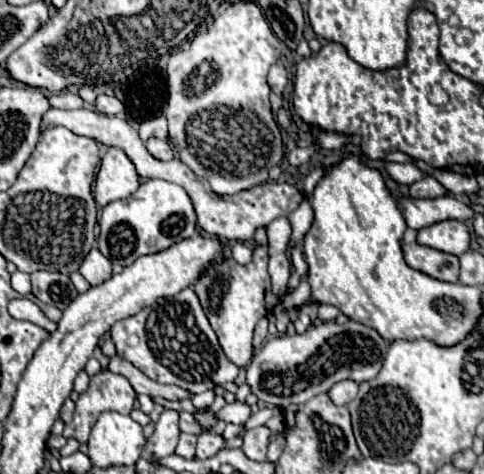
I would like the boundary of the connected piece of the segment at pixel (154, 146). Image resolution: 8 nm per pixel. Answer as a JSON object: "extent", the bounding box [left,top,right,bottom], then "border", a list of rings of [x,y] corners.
{"extent":[146,138,174,160],"border":[[[148,138],[146,140],[146,148],[148,152],[154,156],[154,158],[160,158],[160,160],[172,160],[174,158],[174,152],[170,148],[170,144],[166,140],[160,140],[160,138]]]}

